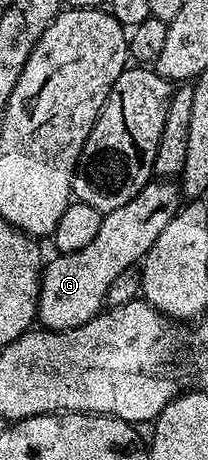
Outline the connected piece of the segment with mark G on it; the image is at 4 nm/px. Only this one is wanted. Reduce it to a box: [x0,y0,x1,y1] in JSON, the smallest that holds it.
[37,182,180,332]

